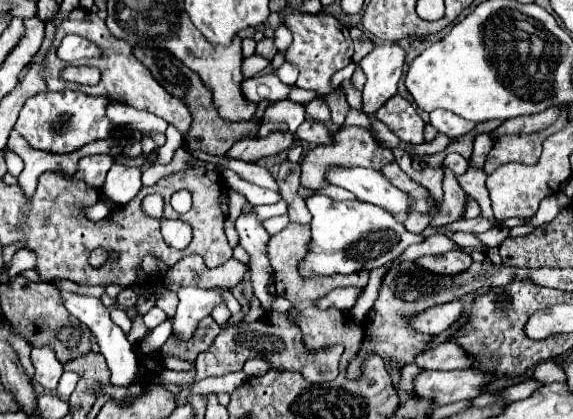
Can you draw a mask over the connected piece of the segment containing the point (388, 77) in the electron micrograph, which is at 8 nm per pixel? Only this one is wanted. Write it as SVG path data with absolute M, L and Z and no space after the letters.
M400 45L374 47L362 61L360 67L368 81L362 89L362 111L374 115L390 97L396 95L396 85L402 75L404 49Z

